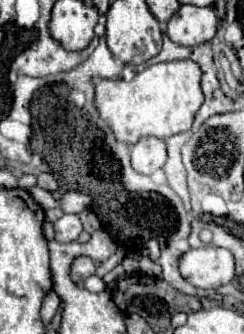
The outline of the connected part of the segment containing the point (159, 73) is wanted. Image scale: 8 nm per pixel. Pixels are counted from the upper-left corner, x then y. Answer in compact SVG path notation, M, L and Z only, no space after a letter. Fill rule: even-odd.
M167 61L149 65L131 81L93 79L95 109L99 117L111 127L115 139L125 145L135 145L141 137L167 139L191 129L193 117L203 103L199 79L201 69L193 61Z

